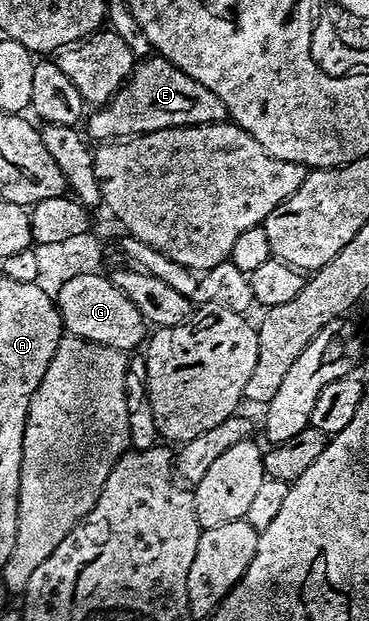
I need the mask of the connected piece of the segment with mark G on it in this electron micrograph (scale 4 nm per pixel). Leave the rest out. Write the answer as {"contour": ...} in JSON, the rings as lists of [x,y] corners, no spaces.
{"contour":[[[83,273],[69,279],[69,282],[61,286],[57,303],[63,327],[72,336],[128,354],[134,353],[138,349],[135,347],[139,343],[140,347],[148,339],[149,325],[143,319],[141,310],[137,310],[137,306],[133,306],[127,295],[106,275]]]}

